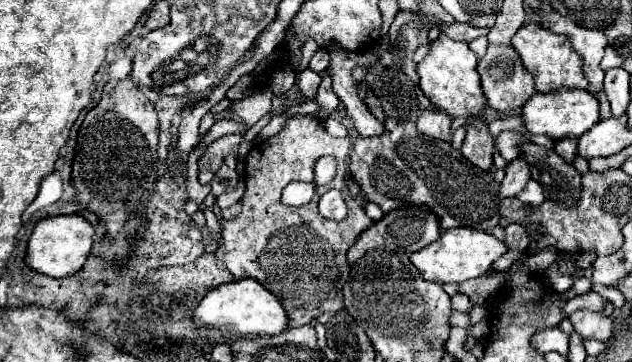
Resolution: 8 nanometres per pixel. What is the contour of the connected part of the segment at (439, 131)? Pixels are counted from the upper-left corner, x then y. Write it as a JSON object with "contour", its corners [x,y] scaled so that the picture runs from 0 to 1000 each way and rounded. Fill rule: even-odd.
{"contour":[[[680,301],[680,307],[671,307],[658,345],[661,345],[661,362],[684,378],[684,384],[699,384],[699,390],[712,390],[715,384],[715,367],[712,367],[712,323],[699,307],[699,301]]]}

